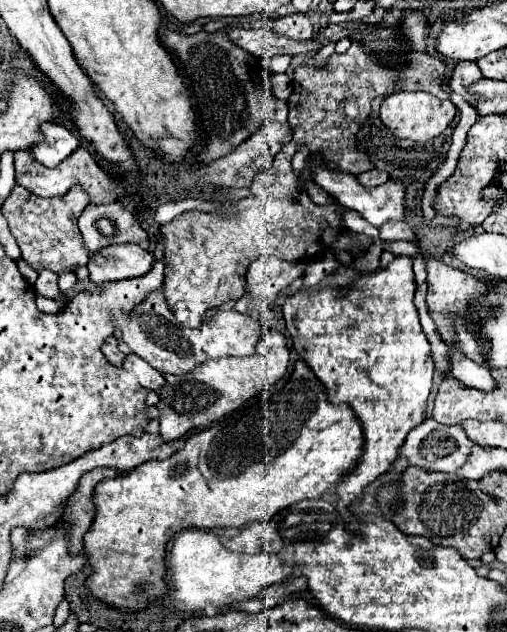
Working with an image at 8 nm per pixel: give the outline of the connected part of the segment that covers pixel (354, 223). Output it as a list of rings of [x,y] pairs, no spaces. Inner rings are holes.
[[[343,209],[343,225],[345,229],[349,231],[357,231],[357,233],[365,233],[365,235],[371,235],[375,239],[375,243],[379,243],[379,229],[377,227],[371,227],[367,221],[363,221],[363,217],[359,217],[355,211],[349,211],[349,209]]]

